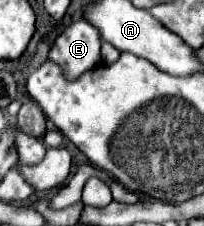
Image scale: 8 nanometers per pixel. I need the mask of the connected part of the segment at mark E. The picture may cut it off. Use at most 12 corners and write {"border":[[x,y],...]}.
{"border":[[71,22],[49,52],[69,80],[101,62],[99,30]]}

